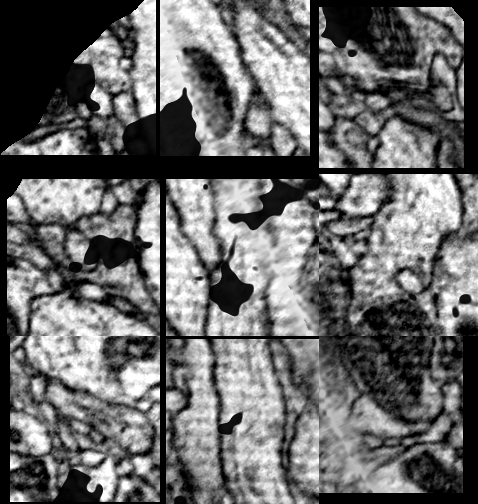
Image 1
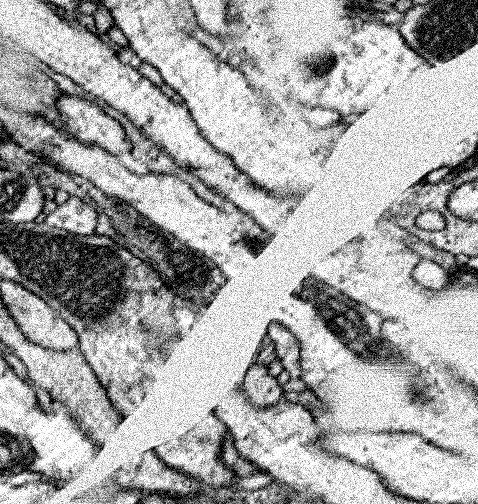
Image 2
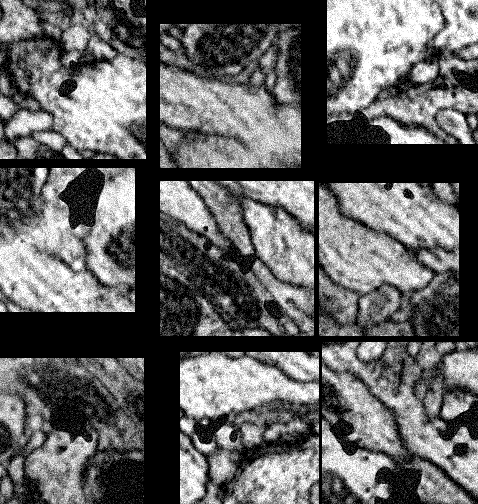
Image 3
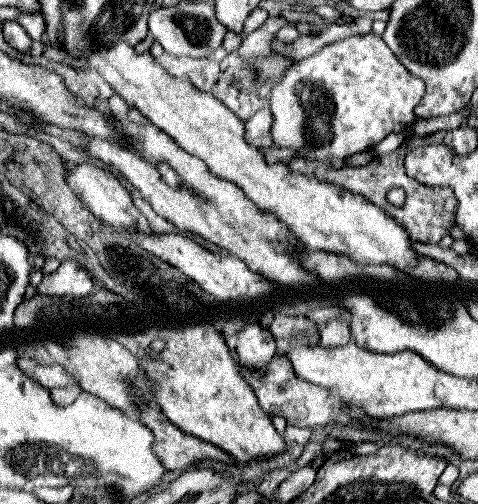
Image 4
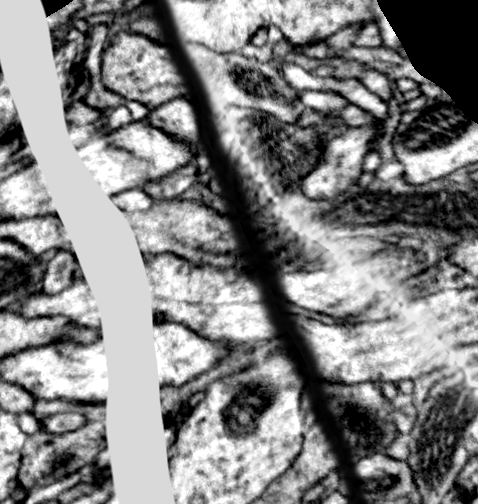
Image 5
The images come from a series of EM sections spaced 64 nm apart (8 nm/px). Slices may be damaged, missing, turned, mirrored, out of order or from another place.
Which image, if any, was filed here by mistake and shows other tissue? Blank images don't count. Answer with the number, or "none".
none

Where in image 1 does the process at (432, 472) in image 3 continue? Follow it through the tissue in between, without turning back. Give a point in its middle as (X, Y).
(477, 194)

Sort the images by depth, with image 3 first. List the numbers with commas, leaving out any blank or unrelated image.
3, 5, 1, 4, 2

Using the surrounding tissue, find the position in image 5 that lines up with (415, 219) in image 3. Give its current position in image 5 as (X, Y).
(47, 363)

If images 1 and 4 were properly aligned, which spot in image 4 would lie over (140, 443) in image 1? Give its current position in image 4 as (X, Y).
(232, 71)

